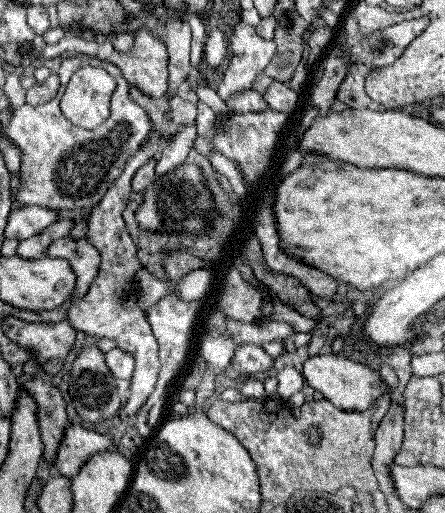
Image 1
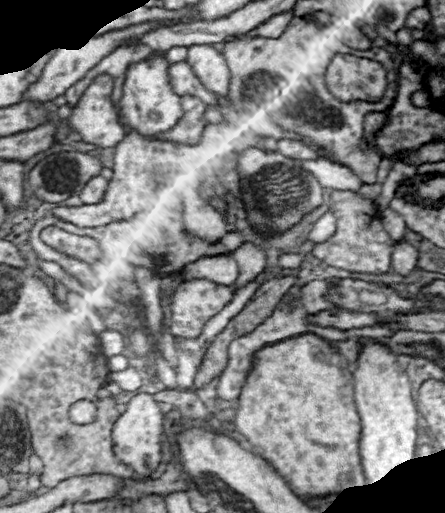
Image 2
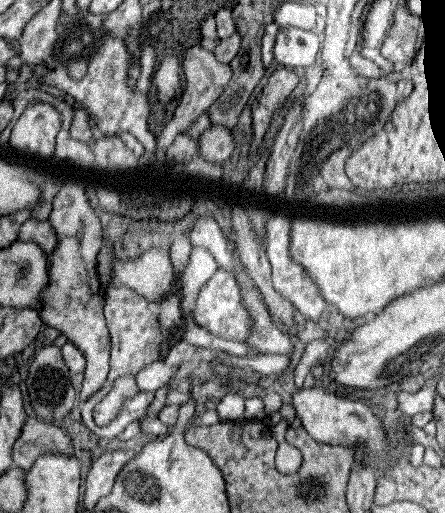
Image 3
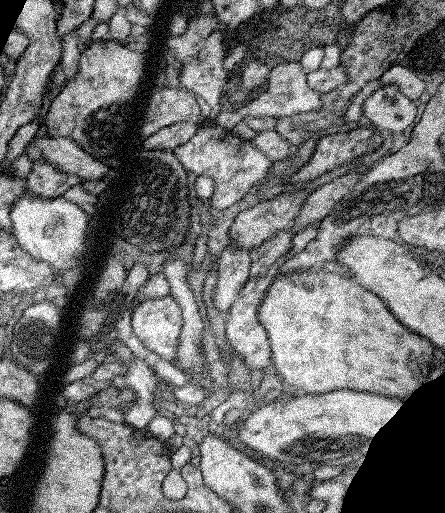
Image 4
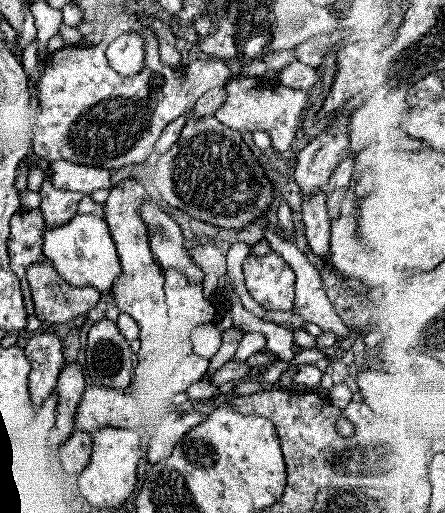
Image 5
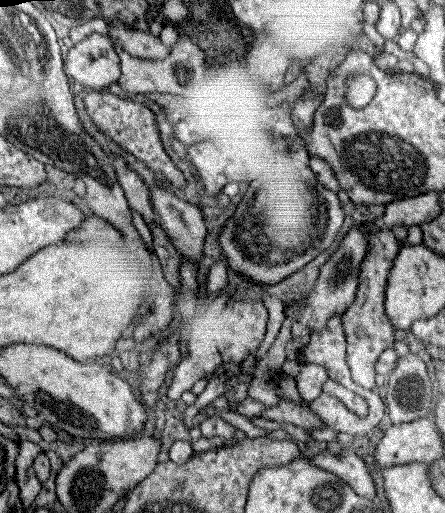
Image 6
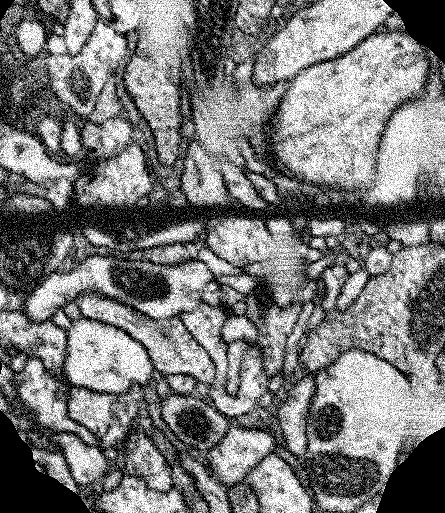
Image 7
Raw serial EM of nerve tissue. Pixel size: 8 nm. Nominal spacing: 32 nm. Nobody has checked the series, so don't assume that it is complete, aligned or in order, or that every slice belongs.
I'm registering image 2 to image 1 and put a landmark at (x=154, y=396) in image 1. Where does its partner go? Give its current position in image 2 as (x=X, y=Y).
(x=72, y=229)

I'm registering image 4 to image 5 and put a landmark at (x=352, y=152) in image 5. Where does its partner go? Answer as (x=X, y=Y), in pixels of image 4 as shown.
(x=287, y=234)

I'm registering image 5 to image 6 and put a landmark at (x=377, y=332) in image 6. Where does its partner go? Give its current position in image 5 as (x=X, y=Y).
(x=132, y=296)

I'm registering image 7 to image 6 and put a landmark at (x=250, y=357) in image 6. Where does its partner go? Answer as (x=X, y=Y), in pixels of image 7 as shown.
(x=261, y=266)

